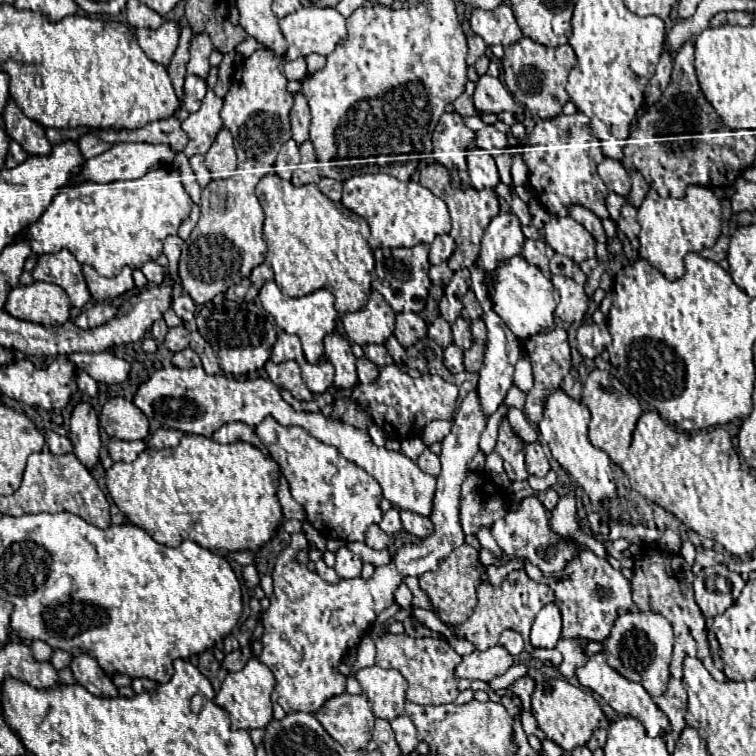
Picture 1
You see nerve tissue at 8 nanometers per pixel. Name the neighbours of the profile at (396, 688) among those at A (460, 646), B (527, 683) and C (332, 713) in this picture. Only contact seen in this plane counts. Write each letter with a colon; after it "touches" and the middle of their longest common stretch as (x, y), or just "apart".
A: apart
B: apart
C: touches (370, 704)

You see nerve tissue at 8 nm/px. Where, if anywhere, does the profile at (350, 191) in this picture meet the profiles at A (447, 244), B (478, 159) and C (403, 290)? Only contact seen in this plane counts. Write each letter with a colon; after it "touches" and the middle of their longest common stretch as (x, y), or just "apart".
A: touches (439, 235)
B: apart
C: touches (401, 246)

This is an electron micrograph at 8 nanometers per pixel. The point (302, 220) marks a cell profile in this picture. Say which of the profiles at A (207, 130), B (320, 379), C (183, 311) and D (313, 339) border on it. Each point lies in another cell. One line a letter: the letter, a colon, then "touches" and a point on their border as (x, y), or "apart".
A: apart
B: apart
C: apart
D: touches (307, 294)

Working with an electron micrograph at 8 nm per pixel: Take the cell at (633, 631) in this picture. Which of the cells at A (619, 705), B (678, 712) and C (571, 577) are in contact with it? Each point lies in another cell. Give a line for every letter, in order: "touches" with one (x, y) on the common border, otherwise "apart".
A: touches (625, 676)
B: touches (665, 689)
C: touches (615, 621)

